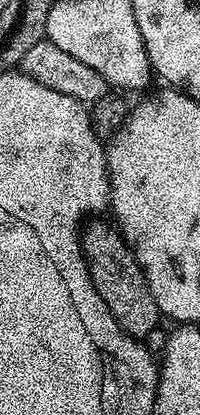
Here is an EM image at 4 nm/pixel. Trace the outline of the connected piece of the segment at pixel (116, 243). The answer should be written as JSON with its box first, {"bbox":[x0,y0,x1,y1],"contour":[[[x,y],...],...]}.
{"bbox":[80,221,162,340],"contour":[[[100,221],[89,222],[80,236],[80,246],[84,260],[88,263],[94,289],[98,289],[98,297],[106,301],[106,309],[114,313],[114,321],[118,321],[118,325],[131,339],[147,340],[147,335],[162,323],[162,316],[154,301],[154,293],[150,293],[148,288],[142,265],[124,236],[111,222],[96,222]]]}

